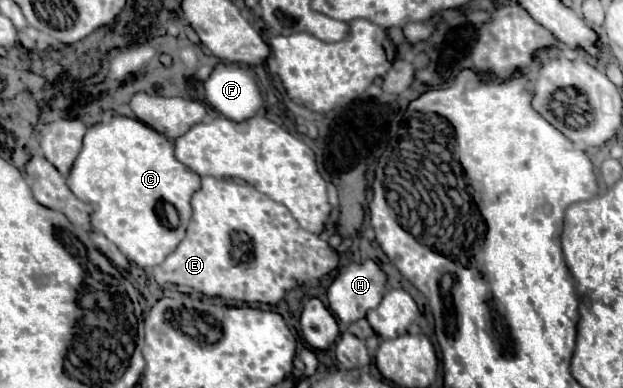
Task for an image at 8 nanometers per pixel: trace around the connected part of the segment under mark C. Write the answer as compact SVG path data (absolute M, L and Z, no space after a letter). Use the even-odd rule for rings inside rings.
M114 115L108 123L88 127L84 147L66 177L70 191L80 201L94 205L94 211L90 213L92 227L104 233L118 249L122 249L128 261L142 269L160 265L184 239L192 215L190 197L200 187L200 175L186 169L172 153L174 147L170 141L146 123ZM162 201L176 207L180 217L178 227L168 227L156 211L156 205Z

